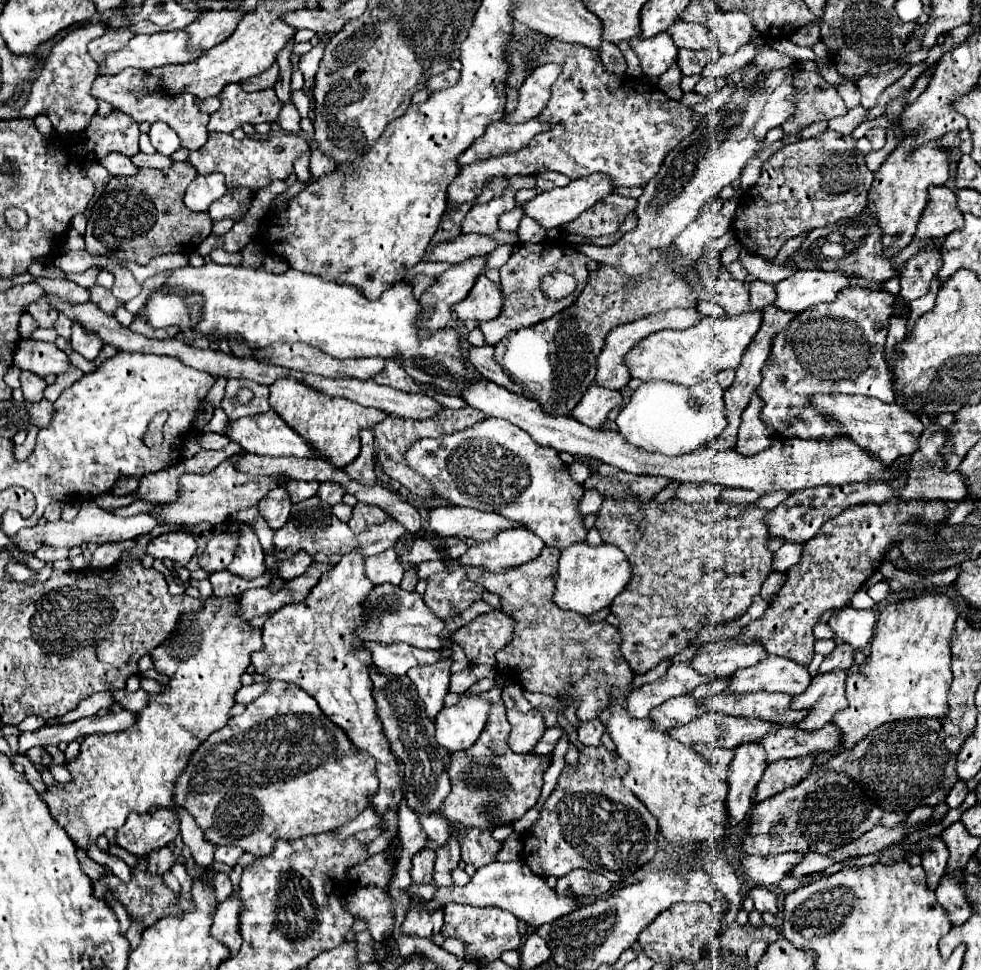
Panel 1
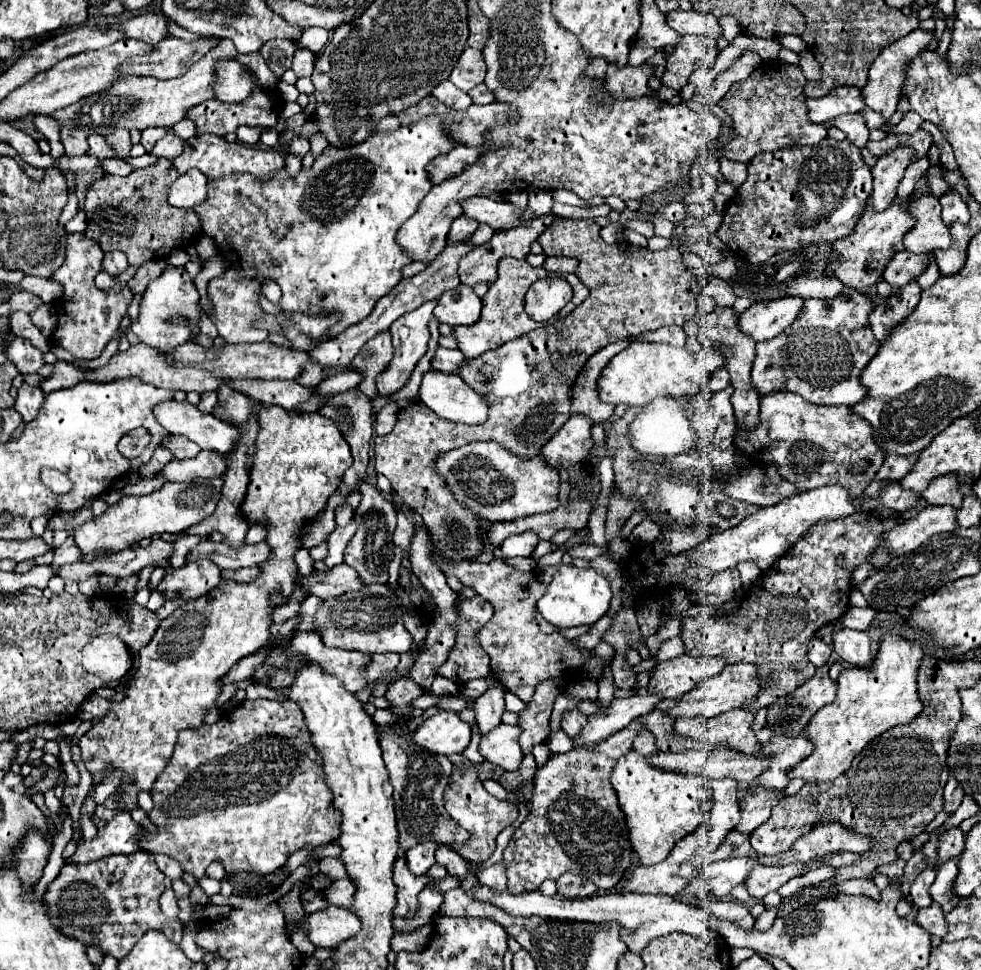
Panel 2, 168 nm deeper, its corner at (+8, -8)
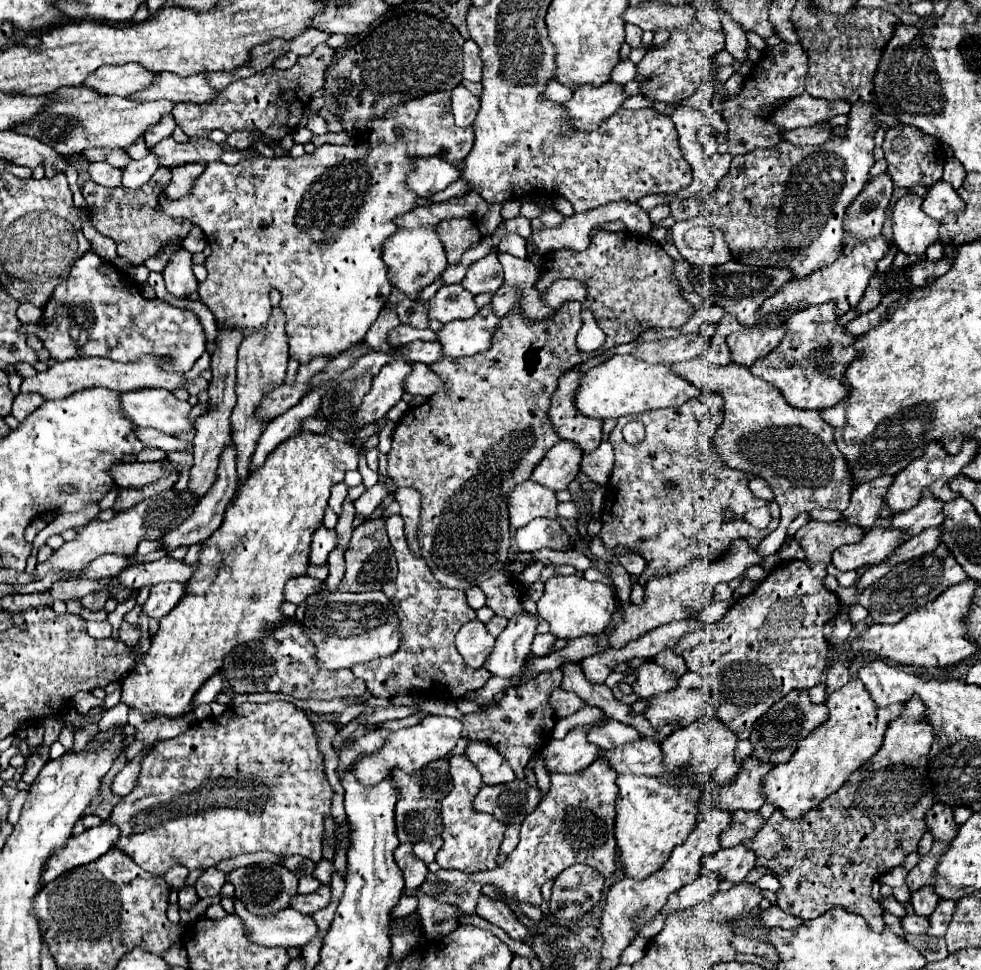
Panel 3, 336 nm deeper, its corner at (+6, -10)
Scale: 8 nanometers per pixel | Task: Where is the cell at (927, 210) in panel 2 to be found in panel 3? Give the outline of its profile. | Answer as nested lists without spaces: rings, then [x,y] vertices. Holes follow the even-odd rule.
[[[916,194],[902,196],[892,210],[894,242],[906,254],[924,256],[926,248],[940,240],[940,222],[922,212],[922,198]]]

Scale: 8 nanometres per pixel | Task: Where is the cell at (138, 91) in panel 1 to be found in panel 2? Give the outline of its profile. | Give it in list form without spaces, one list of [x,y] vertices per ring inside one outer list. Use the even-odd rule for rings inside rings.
[[[168,130],[168,134],[156,142],[156,146],[154,146],[154,150],[150,150],[150,154],[156,158],[170,158],[172,160],[182,152],[182,148],[184,148],[184,140],[180,140],[178,136],[174,136],[172,130]]]

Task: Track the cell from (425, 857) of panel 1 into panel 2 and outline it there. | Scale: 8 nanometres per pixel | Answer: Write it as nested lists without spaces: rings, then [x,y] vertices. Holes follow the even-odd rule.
[[[424,842],[424,844],[418,844],[414,848],[410,848],[406,852],[406,860],[408,860],[408,868],[412,874],[426,874],[428,868],[436,862],[434,858],[434,850],[438,848],[436,842]]]

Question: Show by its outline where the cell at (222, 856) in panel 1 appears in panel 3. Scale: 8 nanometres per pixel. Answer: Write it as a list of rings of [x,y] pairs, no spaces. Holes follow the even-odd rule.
[[[208,868],[202,872],[202,876],[196,880],[194,888],[198,892],[200,898],[208,898],[208,896],[216,896],[222,888],[222,884],[226,882],[226,874],[218,868]]]

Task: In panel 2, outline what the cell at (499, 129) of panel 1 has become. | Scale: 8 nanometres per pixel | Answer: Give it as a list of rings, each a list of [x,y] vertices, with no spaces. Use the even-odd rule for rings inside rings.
[[[462,144],[454,146],[454,150],[434,158],[434,162],[430,162],[430,166],[426,166],[426,172],[430,174],[430,182],[438,184],[438,182],[458,176],[466,164],[476,162],[480,152],[482,152],[482,148],[468,148]]]

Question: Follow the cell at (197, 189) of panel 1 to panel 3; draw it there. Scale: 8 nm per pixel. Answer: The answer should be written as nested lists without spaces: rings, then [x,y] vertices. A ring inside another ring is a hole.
[[[184,164],[172,170],[172,180],[170,184],[164,188],[164,194],[172,200],[178,200],[182,196],[186,196],[192,186],[196,184],[198,176],[204,172],[206,164]]]

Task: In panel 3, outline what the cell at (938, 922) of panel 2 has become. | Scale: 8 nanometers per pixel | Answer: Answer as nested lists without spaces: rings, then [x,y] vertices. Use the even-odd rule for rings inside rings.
[[[906,914],[902,918],[902,926],[910,932],[910,934],[926,934],[930,928],[930,920],[918,914]]]

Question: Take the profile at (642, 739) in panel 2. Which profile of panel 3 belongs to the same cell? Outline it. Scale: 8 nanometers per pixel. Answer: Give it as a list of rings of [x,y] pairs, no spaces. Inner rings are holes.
[[[608,718],[608,724],[604,724],[598,730],[592,730],[588,734],[588,740],[592,740],[594,744],[598,744],[604,750],[614,750],[622,744],[630,744],[640,738],[642,738],[640,732],[636,732],[634,728],[630,728],[626,724],[618,724],[616,720],[610,720],[610,718]]]

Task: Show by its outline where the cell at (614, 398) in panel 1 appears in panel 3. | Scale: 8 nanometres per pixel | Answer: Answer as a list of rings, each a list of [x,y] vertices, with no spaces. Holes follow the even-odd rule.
[[[560,440],[546,456],[544,460],[534,468],[532,480],[552,488],[552,490],[564,490],[574,480],[574,476],[580,472],[582,462],[582,448],[572,440]]]

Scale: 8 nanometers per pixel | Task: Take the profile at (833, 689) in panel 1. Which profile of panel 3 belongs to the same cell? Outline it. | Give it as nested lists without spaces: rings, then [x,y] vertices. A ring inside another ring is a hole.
[[[744,758],[742,770],[730,784],[720,786],[720,792],[702,792],[700,802],[720,804],[720,808],[732,810],[758,810],[764,804],[764,776],[774,768],[772,762],[760,762],[758,758]]]

